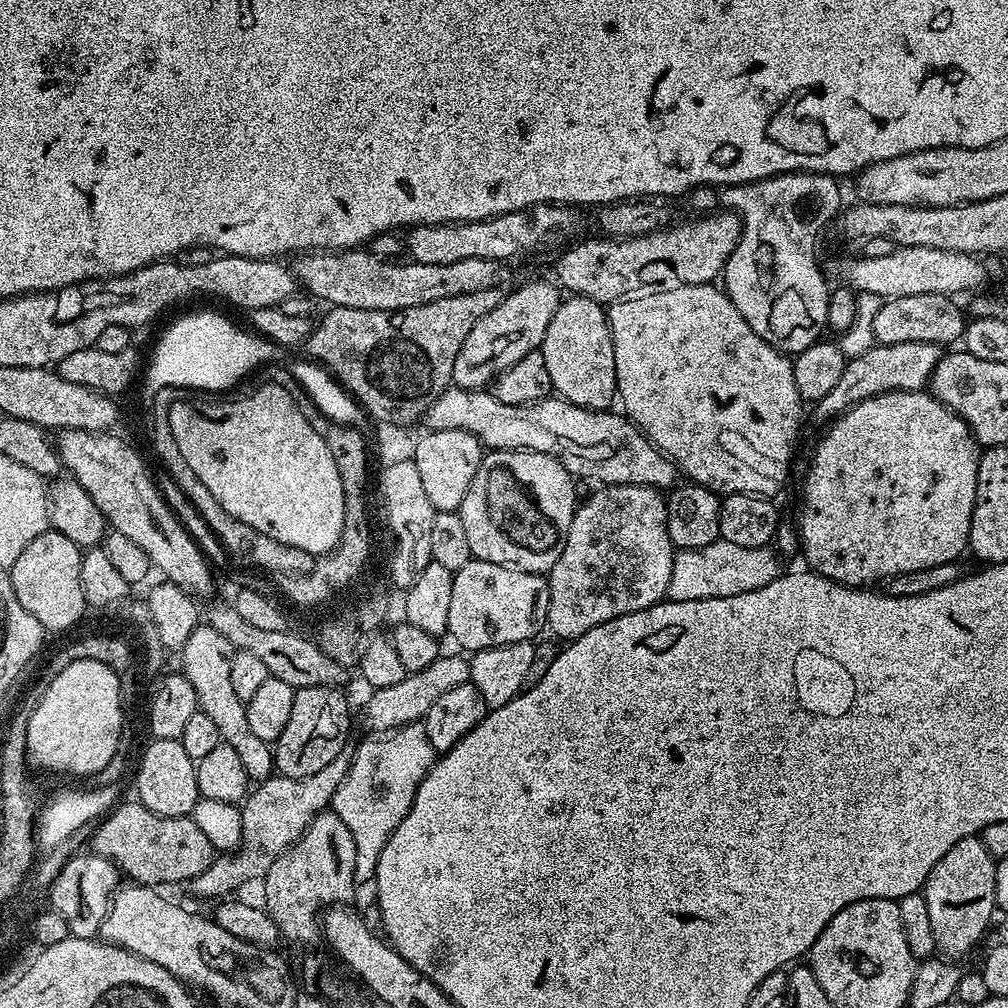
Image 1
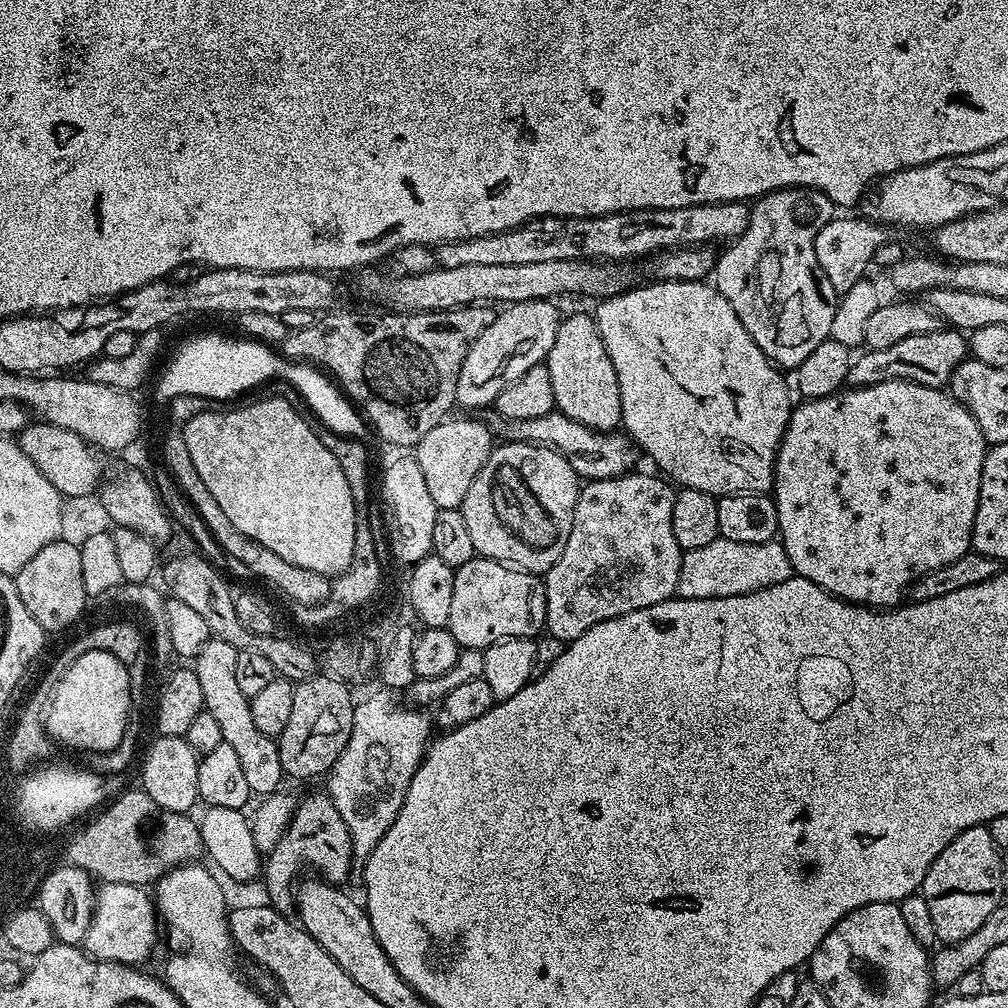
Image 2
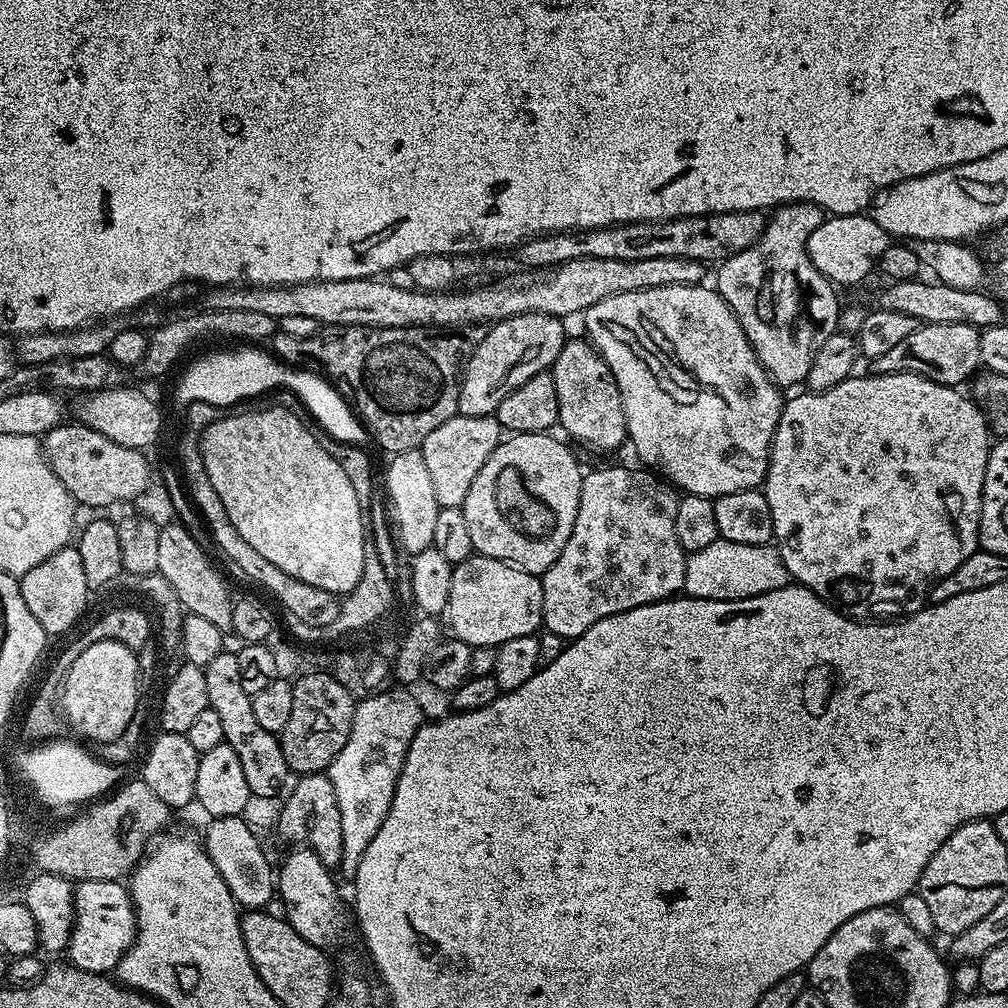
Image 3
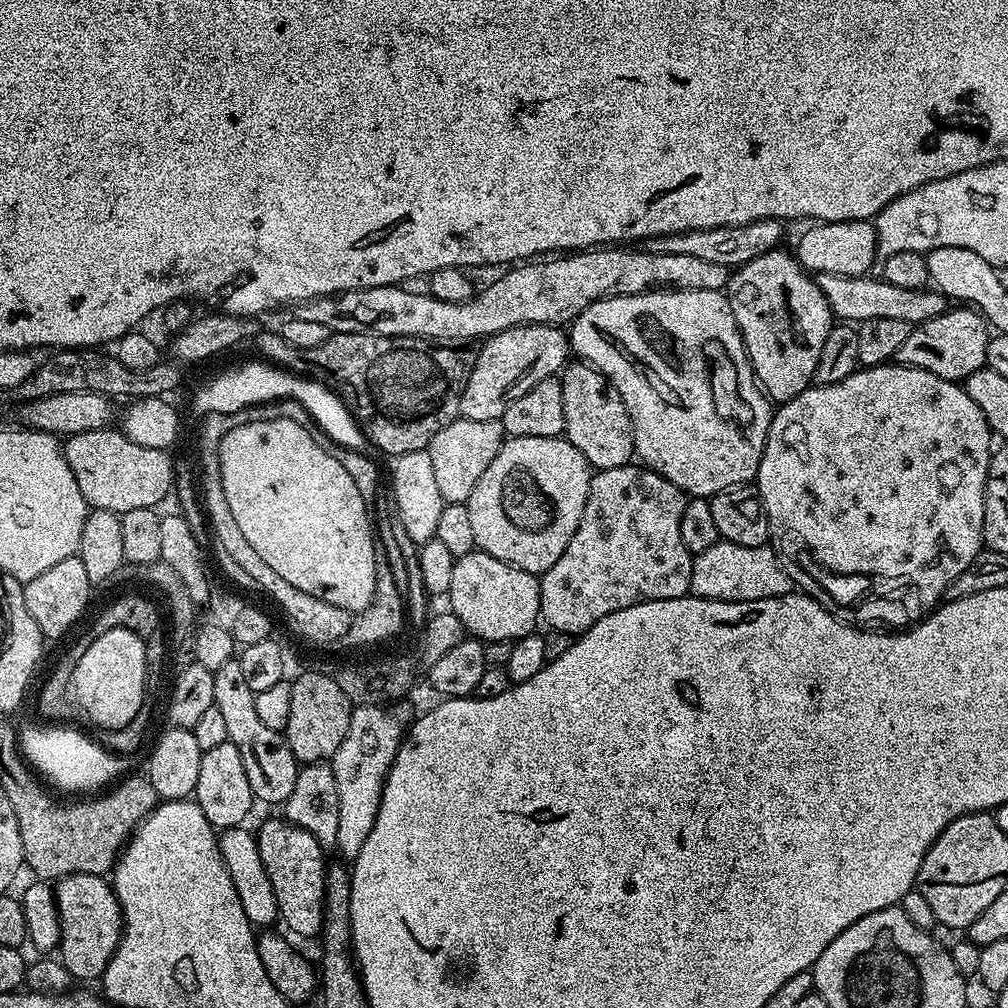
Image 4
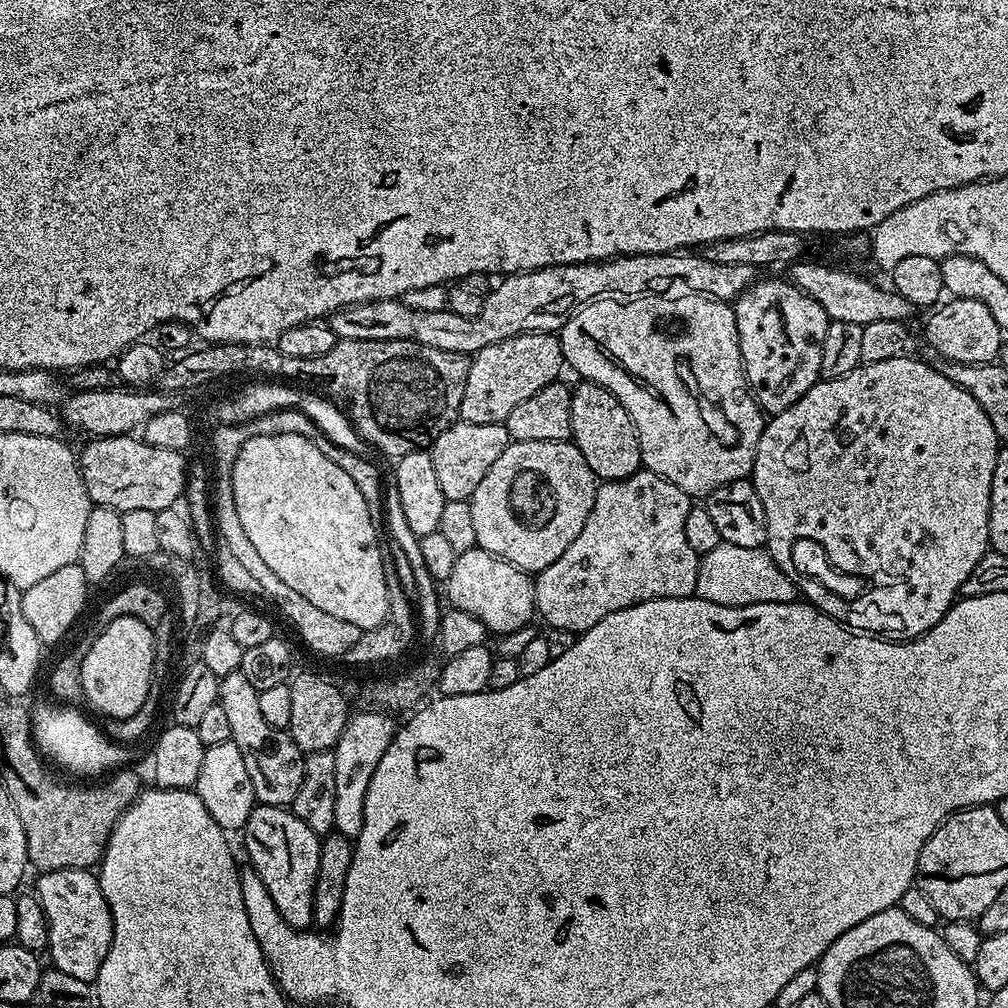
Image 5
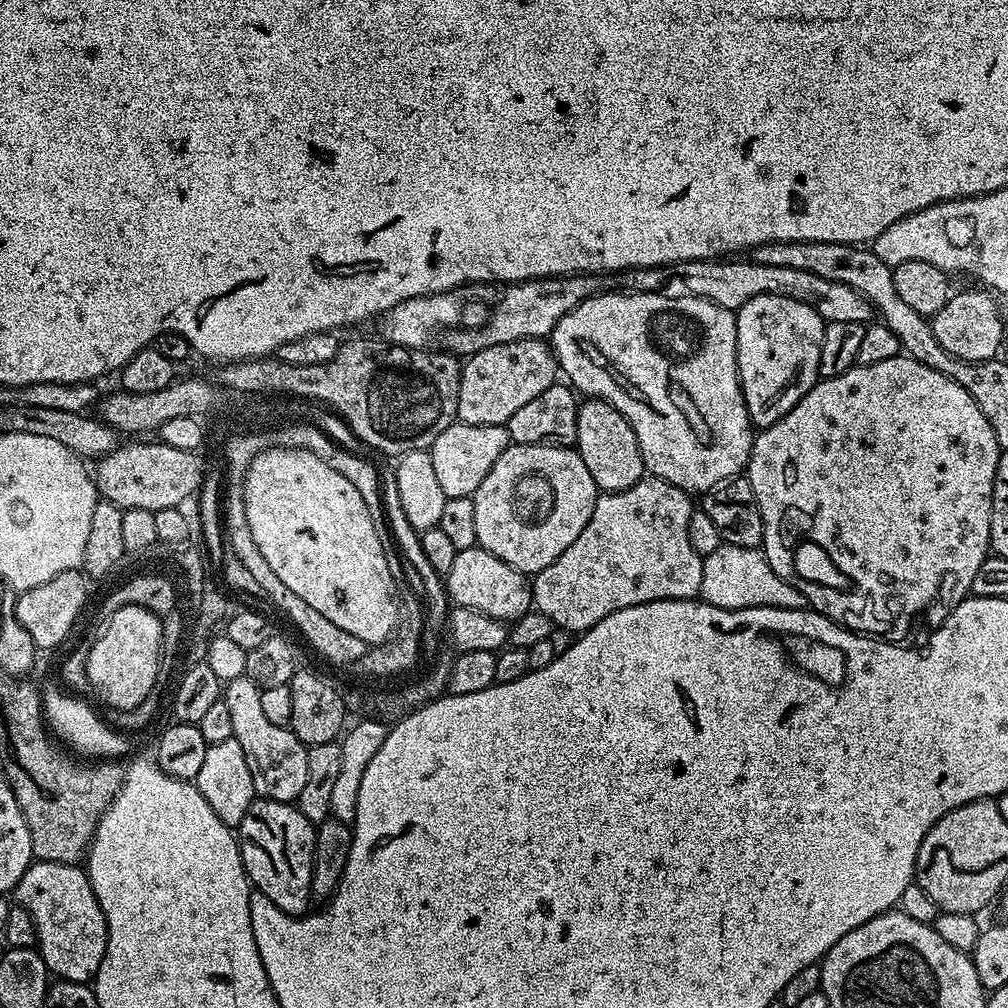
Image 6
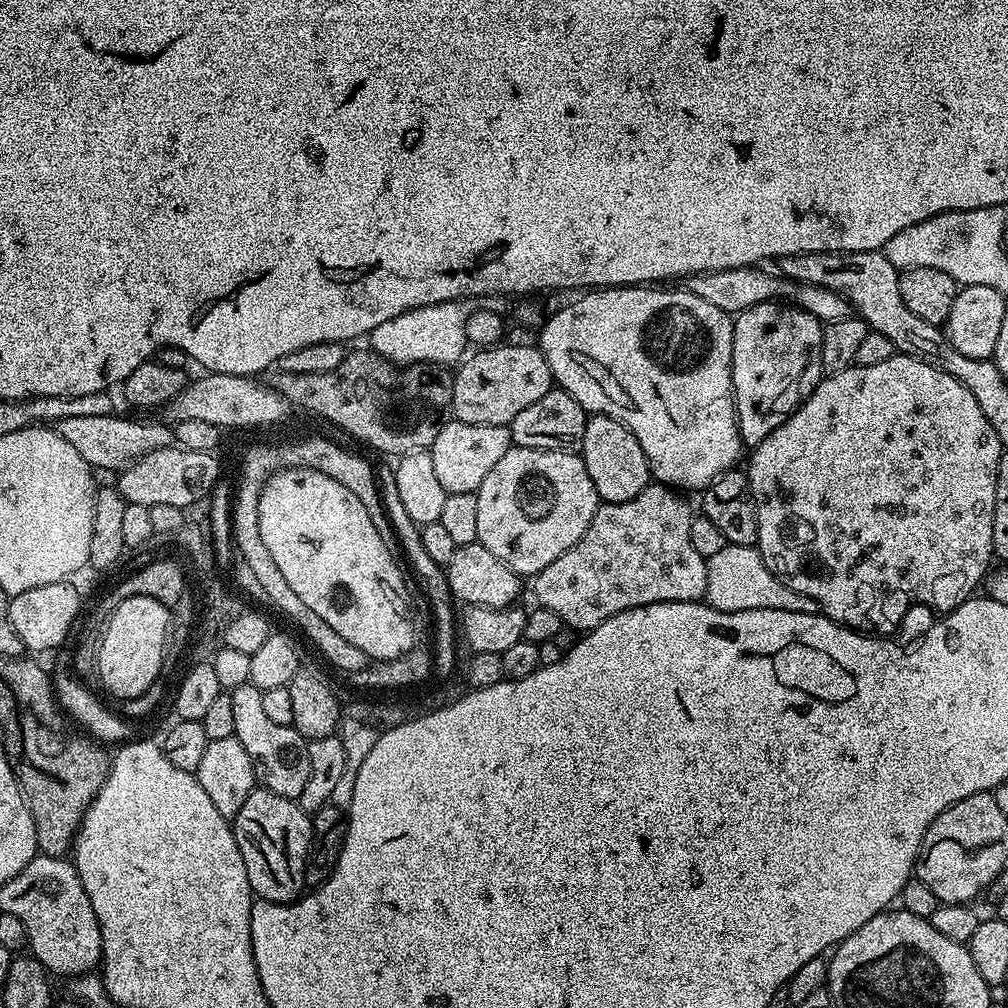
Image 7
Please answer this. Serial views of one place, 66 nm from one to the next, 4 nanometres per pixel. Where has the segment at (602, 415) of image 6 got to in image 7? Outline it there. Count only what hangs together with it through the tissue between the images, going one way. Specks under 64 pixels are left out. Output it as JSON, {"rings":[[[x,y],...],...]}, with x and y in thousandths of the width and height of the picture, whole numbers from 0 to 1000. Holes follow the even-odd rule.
{"rings":[[[584,412],[581,431],[577,431],[577,442],[573,450],[579,455],[581,470],[585,470],[585,478],[589,478],[589,486],[600,500],[625,498],[625,494],[637,490],[637,486],[645,479],[641,450],[637,450],[637,442],[633,442],[633,435],[629,435],[627,428],[616,417],[609,417],[606,413]]]}

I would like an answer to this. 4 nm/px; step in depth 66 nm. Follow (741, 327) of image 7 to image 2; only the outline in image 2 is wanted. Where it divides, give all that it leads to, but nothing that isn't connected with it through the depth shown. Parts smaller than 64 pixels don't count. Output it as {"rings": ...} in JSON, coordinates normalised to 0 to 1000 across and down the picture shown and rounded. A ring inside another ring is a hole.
{"rings":[[[774,187],[753,195],[745,203],[745,208],[744,220],[738,231],[725,239],[719,245],[722,247],[709,259],[708,284],[716,296],[728,304],[728,312],[732,312],[744,335],[748,335],[762,356],[775,366],[789,367],[804,355],[804,350],[815,338],[822,336],[823,323],[827,323],[831,291],[812,262],[809,237],[812,230],[830,213],[831,206],[810,187]]]}

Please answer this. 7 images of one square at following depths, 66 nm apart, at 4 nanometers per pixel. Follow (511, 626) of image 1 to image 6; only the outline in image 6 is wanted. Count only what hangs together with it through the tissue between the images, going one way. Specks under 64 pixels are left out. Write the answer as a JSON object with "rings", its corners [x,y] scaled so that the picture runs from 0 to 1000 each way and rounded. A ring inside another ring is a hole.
{"rings":[[[475,542],[453,548],[442,568],[442,582],[451,602],[474,605],[491,615],[511,617],[529,602],[525,572]]]}

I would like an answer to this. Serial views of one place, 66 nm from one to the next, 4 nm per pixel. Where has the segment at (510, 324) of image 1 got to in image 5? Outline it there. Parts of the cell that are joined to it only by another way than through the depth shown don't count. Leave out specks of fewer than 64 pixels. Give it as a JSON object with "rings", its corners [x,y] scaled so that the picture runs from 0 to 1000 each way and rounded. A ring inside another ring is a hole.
{"rings":[[[523,329],[490,339],[490,343],[471,350],[467,359],[462,391],[458,391],[456,417],[491,421],[499,421],[514,399],[522,399],[522,395],[534,391],[538,383],[553,380],[557,376],[556,365],[561,364],[555,332],[546,329]]]}

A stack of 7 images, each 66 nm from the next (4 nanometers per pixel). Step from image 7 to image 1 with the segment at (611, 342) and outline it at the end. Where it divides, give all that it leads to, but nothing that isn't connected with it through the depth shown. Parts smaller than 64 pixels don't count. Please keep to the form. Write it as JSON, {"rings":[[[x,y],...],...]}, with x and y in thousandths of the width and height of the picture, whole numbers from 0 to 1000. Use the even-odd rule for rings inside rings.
{"rings":[[[703,280],[701,282],[677,282],[672,281],[671,286],[663,286],[660,290],[647,290],[651,288],[643,288],[638,292],[632,292],[622,295],[618,298],[611,299],[602,307],[603,322],[605,323],[605,331],[607,332],[607,338],[609,339],[609,363],[611,364],[611,387],[613,390],[614,400],[619,400],[617,404],[618,412],[622,413],[660,452],[664,452],[669,459],[671,459],[672,465],[676,469],[679,468],[684,477],[688,480],[694,480],[697,484],[703,484],[704,487],[717,490],[718,492],[727,492],[728,490],[736,490],[741,488],[744,492],[757,492],[759,494],[769,493],[769,488],[777,482],[782,476],[782,463],[786,460],[786,451],[790,448],[790,436],[794,433],[794,404],[796,404],[796,398],[792,387],[788,383],[788,371],[786,370],[786,357],[783,356],[779,350],[773,349],[768,343],[764,343],[756,335],[752,335],[752,331],[748,331],[748,327],[744,327],[744,323],[740,319],[740,315],[736,315],[736,312],[732,312],[732,308],[728,304],[728,300],[722,295],[721,290],[715,288],[713,285],[708,284],[709,281]]]}

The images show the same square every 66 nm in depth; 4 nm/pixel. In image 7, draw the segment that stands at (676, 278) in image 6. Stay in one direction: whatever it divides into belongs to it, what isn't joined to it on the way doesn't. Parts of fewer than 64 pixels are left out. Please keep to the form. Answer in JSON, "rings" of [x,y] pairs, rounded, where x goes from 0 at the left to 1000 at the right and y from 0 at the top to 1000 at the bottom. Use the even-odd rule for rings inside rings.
{"rings":[[[743,264],[711,270],[693,270],[690,274],[682,275],[681,286],[692,296],[700,296],[704,304],[712,304],[712,308],[723,312],[733,312],[753,302],[781,300],[797,310],[808,312],[808,315],[815,319],[838,317],[840,313],[846,313],[847,307],[840,296],[831,293],[827,288],[819,288],[807,282],[794,282],[793,279],[783,278],[781,274],[773,273],[769,269],[766,271],[757,270],[758,268],[754,264]]]}

